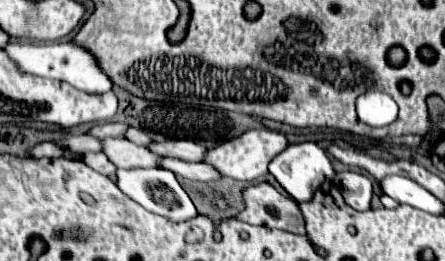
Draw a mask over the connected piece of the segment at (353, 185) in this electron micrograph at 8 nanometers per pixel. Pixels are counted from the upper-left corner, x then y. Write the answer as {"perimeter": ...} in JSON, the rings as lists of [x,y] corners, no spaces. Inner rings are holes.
{"perimeter":[[[343,171],[333,177],[333,183],[339,185],[345,203],[355,211],[367,211],[371,203],[371,179],[355,171]]]}

